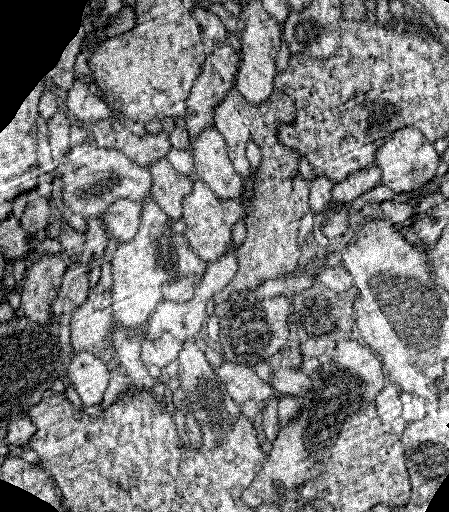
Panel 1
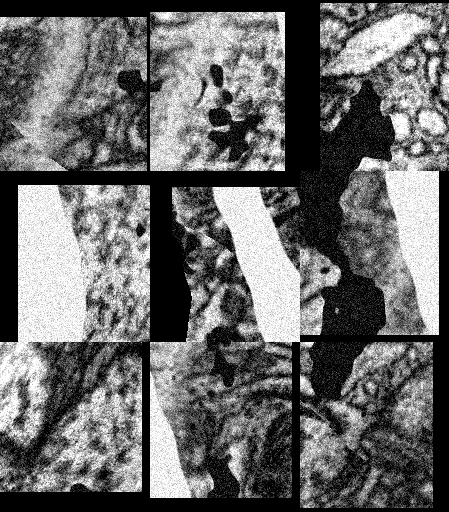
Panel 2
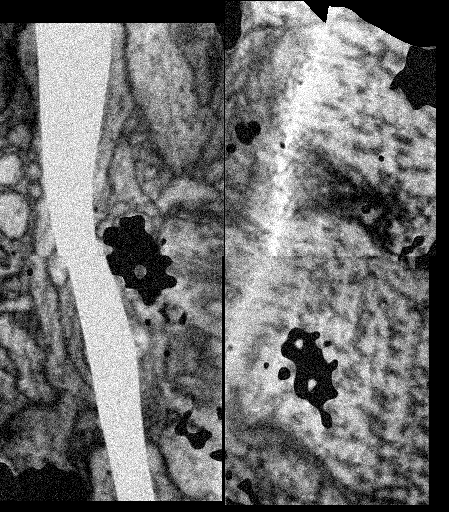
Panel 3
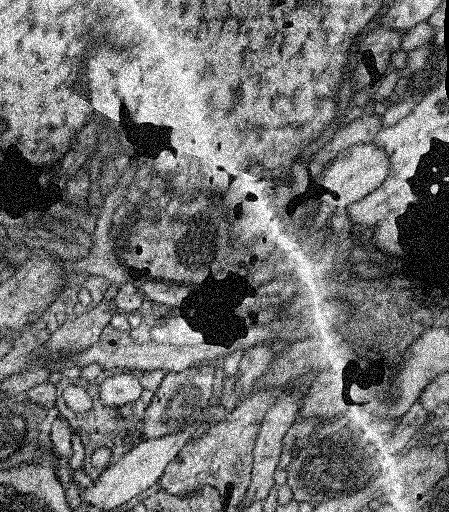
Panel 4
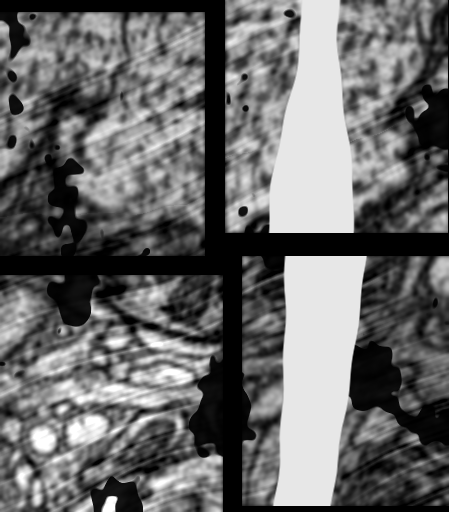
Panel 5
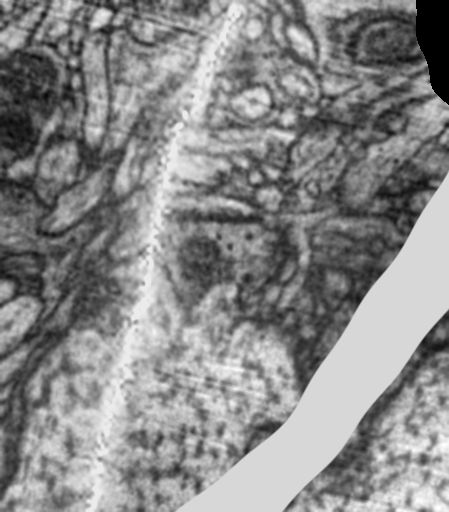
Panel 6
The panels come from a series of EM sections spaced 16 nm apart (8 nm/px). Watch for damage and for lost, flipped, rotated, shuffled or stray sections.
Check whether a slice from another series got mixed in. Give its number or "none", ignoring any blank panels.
1

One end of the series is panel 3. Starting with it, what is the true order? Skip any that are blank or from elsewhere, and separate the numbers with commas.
3, 5, 2, 4, 6

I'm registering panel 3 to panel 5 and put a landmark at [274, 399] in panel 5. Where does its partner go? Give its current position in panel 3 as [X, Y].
[19, 345]

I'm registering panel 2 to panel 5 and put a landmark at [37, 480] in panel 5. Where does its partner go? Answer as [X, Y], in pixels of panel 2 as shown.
[434, 84]

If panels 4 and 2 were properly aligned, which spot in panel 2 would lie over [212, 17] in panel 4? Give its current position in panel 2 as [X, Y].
[95, 305]

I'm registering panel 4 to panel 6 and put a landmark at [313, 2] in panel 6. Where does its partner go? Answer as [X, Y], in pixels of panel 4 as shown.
[44, 478]

